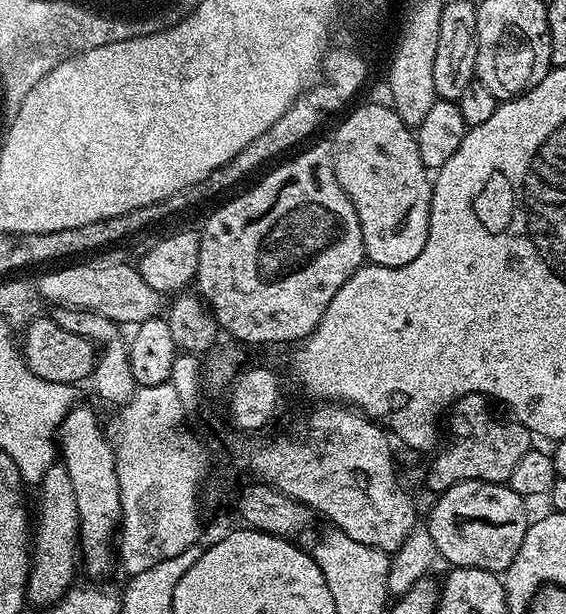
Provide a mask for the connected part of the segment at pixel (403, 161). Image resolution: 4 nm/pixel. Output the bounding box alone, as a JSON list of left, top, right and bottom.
[330,104,433,268]

